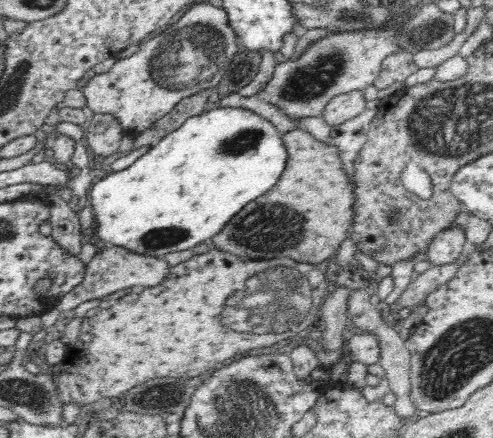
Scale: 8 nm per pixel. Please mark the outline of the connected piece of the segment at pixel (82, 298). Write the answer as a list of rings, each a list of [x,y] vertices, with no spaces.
[[[109,245],[98,250],[86,265],[83,282],[77,284],[71,292],[61,296],[53,307],[60,312],[65,312],[65,310],[77,308],[82,302],[103,298],[103,296],[113,294],[113,292],[123,290],[123,288],[141,290],[144,287],[157,286],[165,278],[165,274],[168,274],[167,270],[170,268],[171,266],[167,264],[165,258],[141,255],[131,250]]]

